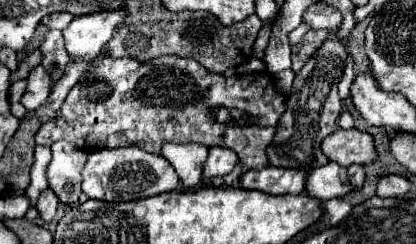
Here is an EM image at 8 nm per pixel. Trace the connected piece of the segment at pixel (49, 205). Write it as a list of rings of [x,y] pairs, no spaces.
[[[47,188],[47,190],[43,190],[41,192],[41,196],[39,196],[39,202],[37,202],[37,210],[39,210],[39,218],[43,220],[43,222],[53,222],[55,220],[55,216],[57,216],[57,204],[59,204],[59,200],[57,200],[57,196]]]

